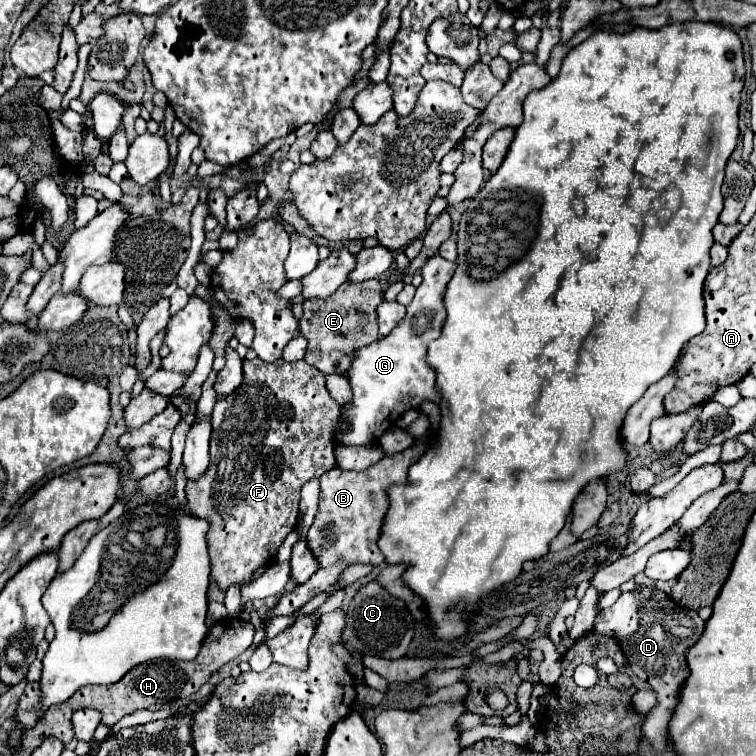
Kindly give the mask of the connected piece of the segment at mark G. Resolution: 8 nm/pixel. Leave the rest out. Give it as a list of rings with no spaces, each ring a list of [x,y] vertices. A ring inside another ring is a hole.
[[[432,255],[422,267],[422,285],[416,289],[412,303],[406,307],[406,317],[398,327],[380,341],[362,347],[354,353],[354,363],[348,369],[348,381],[352,387],[352,405],[342,409],[342,421],[350,421],[348,433],[336,433],[338,445],[366,445],[376,443],[380,435],[390,429],[392,423],[410,409],[418,409],[422,401],[440,403],[440,393],[436,391],[436,373],[426,363],[428,341],[440,337],[446,311],[444,311],[444,291],[450,277],[456,271],[456,263],[446,261],[440,255]]]

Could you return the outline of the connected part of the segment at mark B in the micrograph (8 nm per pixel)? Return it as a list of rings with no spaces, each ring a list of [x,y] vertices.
[[[416,441],[414,447],[408,447],[392,457],[384,457],[378,463],[374,463],[372,467],[364,469],[364,471],[344,471],[340,467],[334,467],[332,471],[324,473],[320,477],[320,507],[318,513],[314,517],[314,523],[308,531],[308,547],[312,549],[312,553],[316,555],[316,559],[320,561],[322,567],[328,567],[332,563],[336,563],[336,559],[348,563],[370,563],[374,567],[384,563],[384,553],[378,547],[378,537],[384,525],[384,515],[390,507],[388,501],[388,489],[392,485],[406,485],[408,483],[408,469],[412,463],[416,463],[428,449],[428,441]]]

